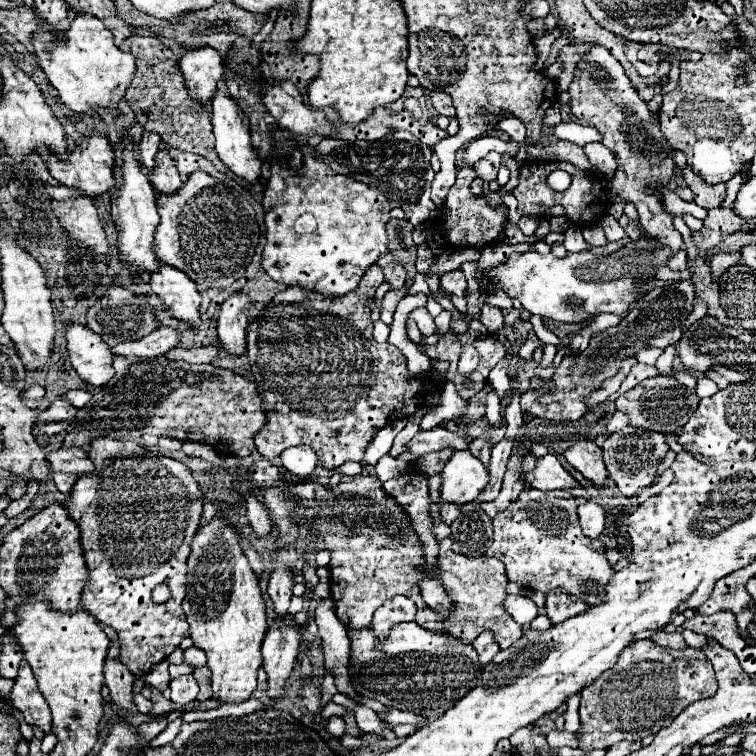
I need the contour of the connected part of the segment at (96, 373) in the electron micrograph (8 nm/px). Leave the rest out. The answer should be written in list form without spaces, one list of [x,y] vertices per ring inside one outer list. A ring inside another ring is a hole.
[[[71,323],[69,331],[67,331],[67,351],[69,351],[69,357],[71,357],[73,369],[77,371],[77,375],[87,385],[103,387],[103,385],[107,385],[113,379],[113,373],[115,373],[113,371],[113,353],[111,353],[107,343],[103,343],[103,339],[97,333],[89,331],[87,327],[83,327],[79,323]]]

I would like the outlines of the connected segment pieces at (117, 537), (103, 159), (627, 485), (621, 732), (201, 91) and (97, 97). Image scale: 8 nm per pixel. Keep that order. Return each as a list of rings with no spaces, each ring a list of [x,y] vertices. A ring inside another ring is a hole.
[[[99,437],[97,441],[91,441],[87,455],[95,465],[95,473],[81,475],[69,493],[69,501],[65,503],[69,517],[81,531],[79,541],[89,569],[89,579],[83,587],[79,607],[91,613],[99,623],[105,623],[117,631],[121,641],[119,659],[133,675],[143,677],[153,665],[167,659],[185,637],[189,637],[189,623],[181,603],[187,589],[187,557],[201,523],[203,493],[191,471],[181,461],[145,451],[145,447],[135,441],[113,441]],[[159,583],[167,583],[171,587],[171,599],[163,605],[155,605],[151,601],[151,591]]]
[[[91,135],[87,137],[79,147],[73,149],[73,153],[69,153],[67,161],[59,161],[55,155],[45,155],[45,163],[49,173],[65,187],[75,189],[77,193],[85,195],[85,197],[99,197],[107,191],[111,191],[115,187],[115,179],[113,179],[113,167],[115,167],[115,155],[113,155],[113,147],[109,145],[109,141],[101,135]]]
[[[625,425],[619,431],[611,433],[603,443],[603,457],[609,471],[609,477],[617,483],[619,491],[625,497],[637,495],[639,489],[649,487],[657,475],[657,467],[667,455],[669,445],[663,433],[649,431],[649,429],[633,429],[633,425]]]
[[[651,639],[635,641],[621,653],[617,665],[609,673],[601,673],[593,685],[581,691],[581,731],[576,734],[583,751],[609,749],[611,745],[627,739],[641,741],[649,733],[657,733],[685,705],[711,697],[717,691],[717,679],[709,659],[691,647],[683,651],[667,649]]]
[[[189,49],[181,57],[181,73],[185,77],[185,85],[189,95],[201,105],[211,103],[213,93],[217,91],[217,83],[223,79],[225,67],[215,49]]]
[[[79,15],[73,19],[71,29],[63,35],[55,35],[47,31],[43,23],[39,23],[41,31],[35,35],[37,59],[47,75],[49,83],[57,89],[59,99],[75,113],[95,113],[99,109],[117,109],[119,101],[125,97],[125,89],[131,85],[135,73],[135,57],[131,53],[121,51],[111,31],[105,29],[103,21],[89,15]]]

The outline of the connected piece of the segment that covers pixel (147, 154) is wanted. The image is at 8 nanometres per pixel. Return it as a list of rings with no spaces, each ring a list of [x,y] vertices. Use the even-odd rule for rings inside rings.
[[[143,131],[143,139],[139,143],[139,157],[147,169],[153,169],[155,165],[155,153],[159,151],[161,137],[153,131]]]

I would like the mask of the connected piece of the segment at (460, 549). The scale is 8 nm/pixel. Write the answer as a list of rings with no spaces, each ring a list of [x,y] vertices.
[[[467,503],[461,509],[461,515],[451,523],[451,531],[453,551],[465,557],[485,555],[485,551],[489,549],[489,541],[493,541],[489,515],[473,503]]]

